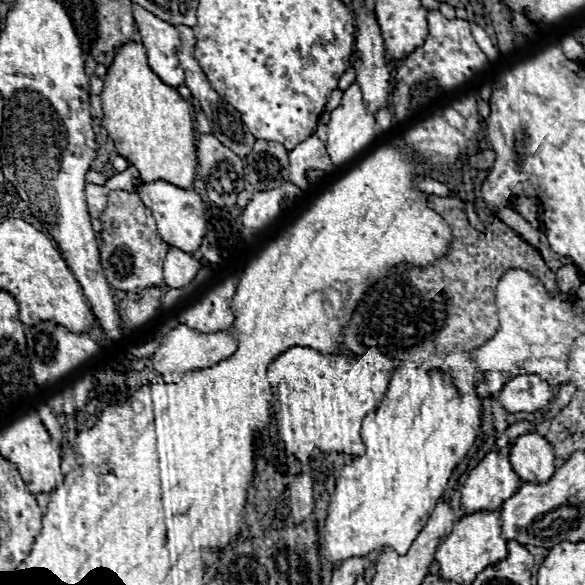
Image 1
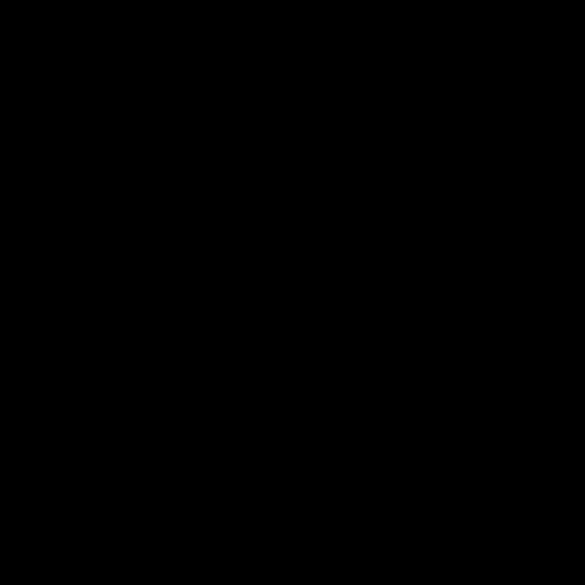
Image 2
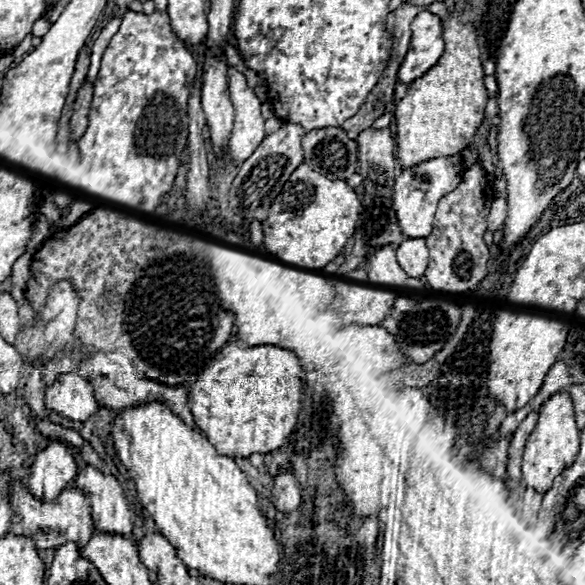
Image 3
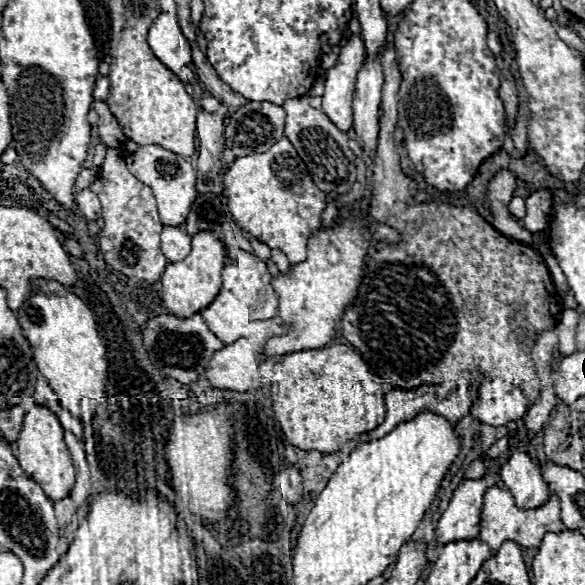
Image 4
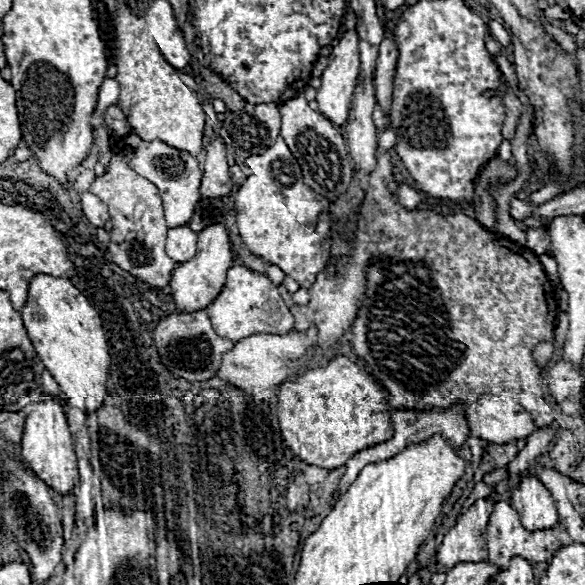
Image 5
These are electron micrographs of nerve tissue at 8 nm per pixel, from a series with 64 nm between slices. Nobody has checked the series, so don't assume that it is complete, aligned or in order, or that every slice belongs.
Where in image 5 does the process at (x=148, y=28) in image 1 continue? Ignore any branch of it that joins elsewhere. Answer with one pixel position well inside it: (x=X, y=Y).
(x=164, y=34)

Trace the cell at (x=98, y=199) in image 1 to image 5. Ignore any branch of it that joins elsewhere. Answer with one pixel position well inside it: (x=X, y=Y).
(x=97, y=211)

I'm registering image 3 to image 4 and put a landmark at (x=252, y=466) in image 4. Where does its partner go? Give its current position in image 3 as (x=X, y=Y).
(x=330, y=443)

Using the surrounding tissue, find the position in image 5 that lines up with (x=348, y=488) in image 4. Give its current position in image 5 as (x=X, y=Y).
(x=358, y=505)

